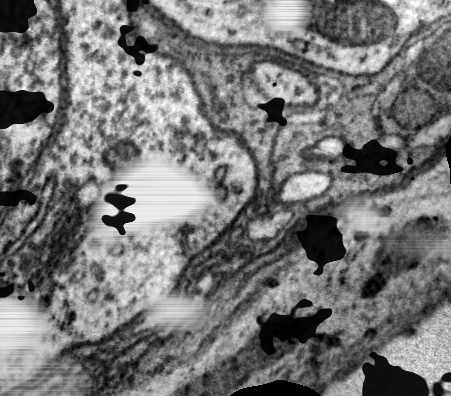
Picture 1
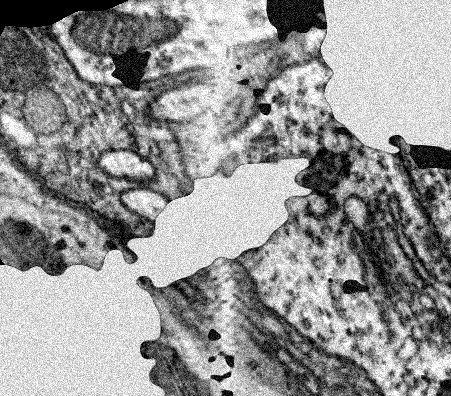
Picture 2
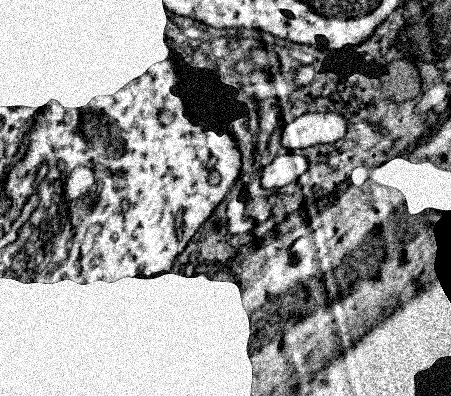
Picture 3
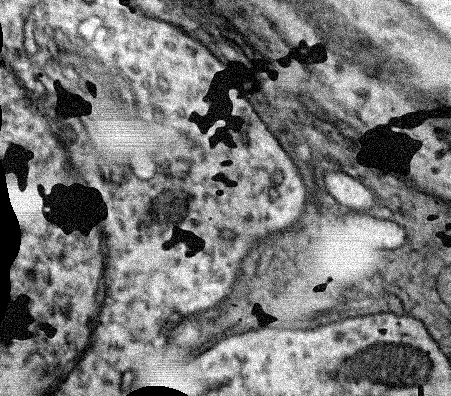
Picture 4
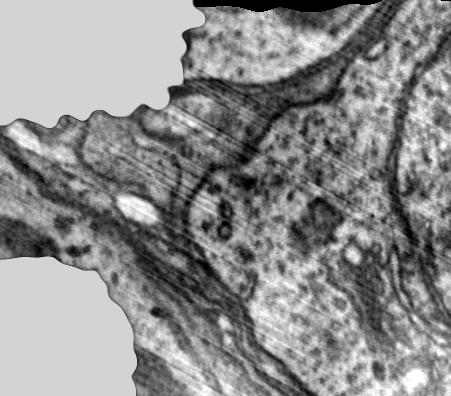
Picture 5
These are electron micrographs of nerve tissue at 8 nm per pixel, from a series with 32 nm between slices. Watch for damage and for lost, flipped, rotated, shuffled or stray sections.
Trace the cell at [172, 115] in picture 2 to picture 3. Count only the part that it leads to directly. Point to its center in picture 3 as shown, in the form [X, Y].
[263, 60]

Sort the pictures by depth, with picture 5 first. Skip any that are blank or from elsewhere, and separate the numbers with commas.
5, 1, 2, 4, 3

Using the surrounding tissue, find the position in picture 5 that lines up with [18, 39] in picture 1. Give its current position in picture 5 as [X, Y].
[448, 115]

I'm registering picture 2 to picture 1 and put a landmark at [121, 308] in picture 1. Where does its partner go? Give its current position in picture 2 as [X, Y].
[309, 319]

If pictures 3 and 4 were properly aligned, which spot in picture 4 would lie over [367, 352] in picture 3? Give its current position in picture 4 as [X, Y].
[441, 12]

